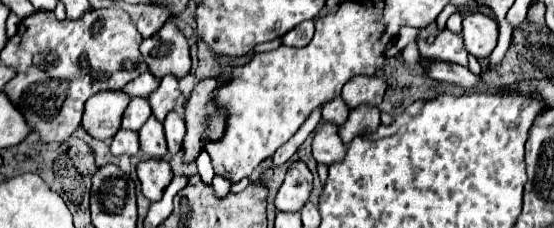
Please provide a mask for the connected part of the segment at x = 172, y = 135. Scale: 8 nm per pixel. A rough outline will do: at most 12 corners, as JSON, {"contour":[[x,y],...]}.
{"contour":[[176,111],[164,119],[168,153],[182,149],[186,125]]}

